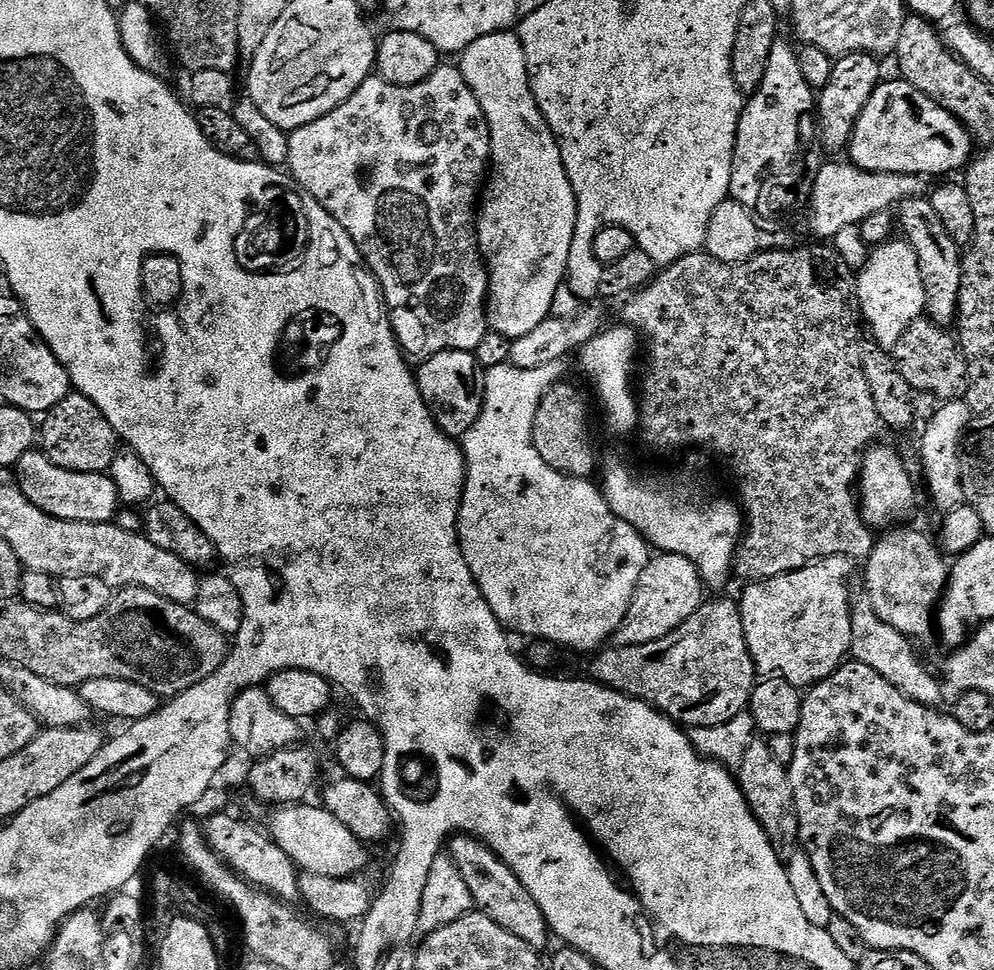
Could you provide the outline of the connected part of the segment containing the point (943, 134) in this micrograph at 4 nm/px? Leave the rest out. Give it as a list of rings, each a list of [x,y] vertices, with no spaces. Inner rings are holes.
[[[903,78],[885,79],[874,90],[866,110],[856,123],[850,145],[851,163],[863,172],[893,172],[903,176],[948,178],[951,172],[967,169],[973,159],[971,132],[922,90]]]

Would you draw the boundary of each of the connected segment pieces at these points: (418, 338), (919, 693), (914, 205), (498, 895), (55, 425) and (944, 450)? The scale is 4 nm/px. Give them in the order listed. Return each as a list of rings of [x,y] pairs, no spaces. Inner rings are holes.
[[[441,66],[430,78],[418,82],[414,86],[398,86],[386,82],[380,75],[373,74],[350,94],[345,104],[338,105],[333,112],[310,122],[306,126],[296,128],[288,137],[290,142],[290,158],[286,168],[296,184],[306,186],[309,196],[318,198],[322,206],[343,228],[354,238],[364,254],[364,262],[376,275],[376,281],[384,292],[384,301],[388,303],[388,311],[392,317],[392,328],[396,332],[396,340],[401,349],[409,357],[427,358],[434,354],[442,354],[446,350],[462,350],[475,352],[482,338],[490,331],[488,327],[488,265],[480,252],[480,243],[476,237],[476,218],[478,201],[490,172],[492,158],[492,131],[488,125],[486,114],[466,78],[459,67]]]
[[[864,594],[855,601],[851,618],[851,659],[882,675],[901,694],[928,707],[941,707],[942,688],[939,682],[931,676],[927,668],[918,661],[915,644],[911,637],[902,634],[888,622],[878,618],[874,610],[872,597]]]
[[[913,198],[903,200],[898,206],[898,228],[904,232],[903,239],[918,254],[918,266],[922,270],[922,286],[926,290],[927,319],[941,326],[952,326],[957,323],[960,310],[960,291],[962,290],[962,274],[964,262],[962,248],[950,238],[942,218],[938,218],[938,210],[934,210],[931,199]]]
[[[453,836],[446,845],[446,855],[454,862],[454,866],[462,874],[462,882],[466,882],[472,895],[472,903],[479,911],[486,913],[502,930],[510,930],[514,938],[522,938],[531,948],[544,950],[550,941],[550,929],[542,910],[538,910],[538,902],[530,898],[530,890],[518,882],[514,870],[506,866],[483,844],[473,836]]]
[[[71,391],[58,406],[47,412],[42,420],[42,431],[38,436],[38,444],[44,455],[54,462],[54,466],[62,466],[62,470],[74,470],[82,474],[108,472],[112,467],[116,453],[121,451],[122,441],[116,435],[114,426],[106,422],[106,414],[90,402],[78,391]]]
[[[952,400],[945,401],[936,414],[929,420],[922,436],[922,464],[924,466],[924,480],[931,500],[941,513],[956,509],[960,504],[965,503],[964,483],[962,482],[962,461],[964,440],[956,440],[956,432],[963,437],[967,436],[973,421],[974,413],[967,404],[967,401]]]

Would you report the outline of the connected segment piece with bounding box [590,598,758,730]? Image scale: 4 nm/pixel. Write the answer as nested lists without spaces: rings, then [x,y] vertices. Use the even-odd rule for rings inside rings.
[[[705,599],[696,613],[691,614],[686,622],[682,622],[664,638],[625,648],[608,646],[597,651],[592,658],[590,676],[596,683],[604,688],[613,688],[616,692],[633,696],[635,700],[645,700],[677,725],[688,730],[722,726],[732,718],[737,718],[738,714],[745,712],[751,705],[752,692],[758,683],[756,667],[750,656],[750,646],[746,644],[746,630],[742,626],[740,606],[735,599]]]

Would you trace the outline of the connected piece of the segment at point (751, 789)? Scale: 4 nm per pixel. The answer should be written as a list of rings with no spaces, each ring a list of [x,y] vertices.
[[[756,738],[750,743],[745,758],[738,767],[738,783],[754,818],[766,830],[768,841],[781,858],[793,856],[800,844],[800,819],[796,817],[794,790],[790,786],[788,769],[774,756],[769,741]]]

